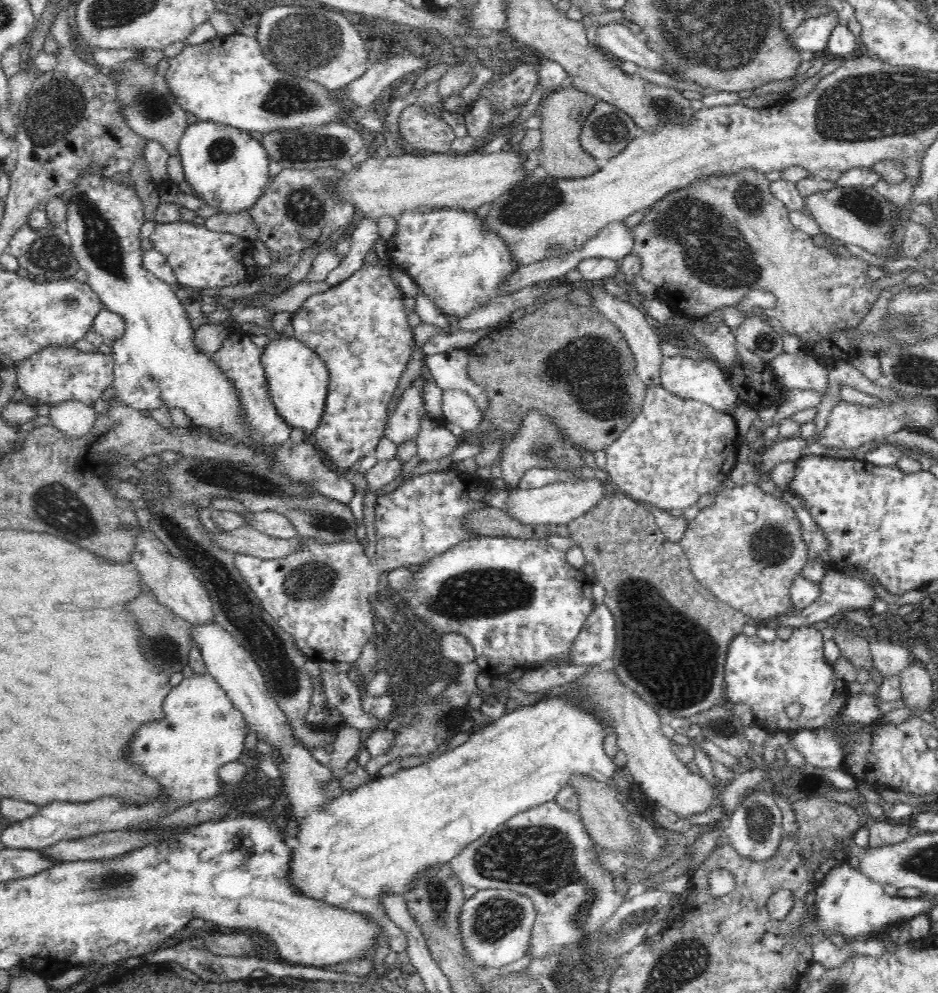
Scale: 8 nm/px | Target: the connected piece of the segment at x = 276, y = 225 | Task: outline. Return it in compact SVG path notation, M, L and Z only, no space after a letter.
M337 167L314 170L282 169L273 183L264 187L264 194L249 212L258 227L258 239L271 251L290 256L296 252L328 241L336 232L347 235L359 217L350 203L340 203L324 190L322 180L334 180L342 176L343 169Z

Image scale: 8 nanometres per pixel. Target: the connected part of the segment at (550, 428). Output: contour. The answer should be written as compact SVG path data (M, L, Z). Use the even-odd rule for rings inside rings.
M530 411L523 420L520 430L509 437L510 444L504 448L501 464L501 477L508 488L516 489L522 480L524 473L532 468L561 468L573 470L578 476L582 476L582 468L587 466L581 458L581 449L576 445L565 441L556 431L556 427L548 421L546 415L540 415L536 411Z

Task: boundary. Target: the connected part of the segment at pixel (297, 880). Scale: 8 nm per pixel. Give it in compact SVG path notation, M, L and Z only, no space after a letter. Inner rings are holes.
M190 622L190 635L192 635L194 645L200 649L200 654L207 666L207 672L210 673L227 692L228 698L234 703L234 706L240 710L240 712L243 712L243 717L251 724L249 728L255 736L261 736L262 740L266 740L280 756L279 770L281 770L283 774L281 780L282 789L286 790L288 799L290 799L292 803L292 816L297 818L298 823L300 823L300 834L298 834L299 843L298 846L295 846L293 849L294 856L292 856L292 866L290 866L291 882L310 898L331 904L336 908L342 908L355 913L363 912L367 914L367 916L376 918L376 921L378 921L378 923L382 925L382 929L384 929L384 935L386 935L390 944L391 951L396 952L402 961L405 961L407 958L406 952L409 944L404 932L398 926L394 925L394 922L391 922L390 917L386 915L386 909L384 909L384 905L382 905L382 901L380 901L382 894L386 894L386 892L404 894L406 888L408 888L408 884L414 880L414 874L424 871L427 867L440 867L445 863L449 864L465 848L466 844L470 844L470 842L482 838L488 830L495 830L516 814L522 813L523 810L528 810L542 805L544 802L555 800L559 792L569 784L570 777L578 775L590 776L598 782L606 783L608 786L611 786L613 783L613 789L618 791L616 781L614 781L613 777L616 769L619 769L619 767L614 764L613 758L606 755L602 747L602 742L604 742L604 738L609 733L607 726L605 726L604 722L600 721L600 719L596 718L594 714L586 712L584 708L577 706L568 698L561 695L552 699L543 698L531 706L506 713L490 724L490 726L485 726L484 728L478 729L475 733L472 733L463 744L423 764L411 768L402 768L389 777L377 776L368 783L360 786L360 788L356 788L354 791L343 792L340 789L339 780L332 777L332 771L328 769L328 766L318 763L318 761L310 755L308 747L302 744L302 742L297 741L293 736L292 727L286 725L286 715L282 713L282 709L278 709L278 703L276 703L274 697L270 695L270 691L268 691L268 687L266 687L266 679L262 676L262 671L260 671L258 663L242 644L236 640L236 637L216 622L204 622L204 624L191 624Z

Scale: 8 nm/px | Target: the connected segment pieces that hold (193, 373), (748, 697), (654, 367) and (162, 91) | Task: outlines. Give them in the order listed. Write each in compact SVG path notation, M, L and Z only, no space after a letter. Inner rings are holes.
M88 164L76 184L56 197L66 203L63 227L71 238L75 260L88 274L87 283L105 309L122 316L126 322L123 338L116 340L112 348L114 398L98 400L100 404L93 406L97 414L106 414L116 405L139 411L178 406L190 416L196 428L207 426L225 432L229 438L248 438L249 432L238 419L237 390L209 356L195 350L195 332L176 297L175 287L144 268L140 228L148 220L134 183L125 184L114 176L104 176Z
M806 625L795 627L788 640L762 640L757 634L747 636L736 634L726 652L724 662L725 693L733 704L748 704L754 724L760 725L769 733L796 730L814 730L834 726L841 709L848 700L847 684L834 675L834 669L824 661L822 655L821 626ZM800 704L798 721L788 717L786 708Z
M583 282L583 289L592 299L592 307L596 308L601 314L610 320L622 335L626 338L629 348L636 360L636 373L638 379L646 384L647 388L661 386L661 364L663 360L662 350L660 350L661 339L653 332L651 326L646 321L643 312L632 306L627 301L620 299L613 293L608 293L606 289L597 282Z
M139 55L119 63L114 67L114 74L110 72L113 80L117 82L117 99L123 102L124 117L130 128L148 141L154 140L168 152L169 157L179 154L179 142L186 132L188 122L186 111L176 103L176 98L170 93L170 87L165 77L156 75L156 69L148 68L146 64L140 63Z

